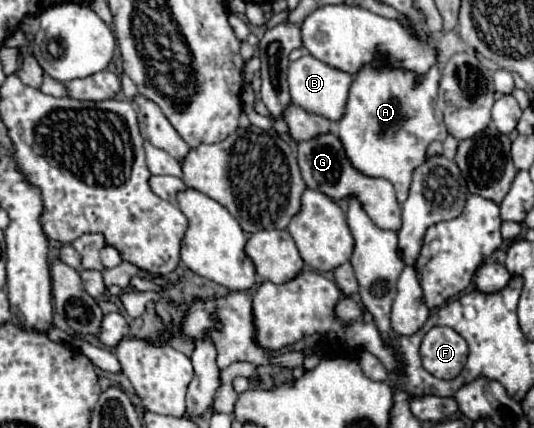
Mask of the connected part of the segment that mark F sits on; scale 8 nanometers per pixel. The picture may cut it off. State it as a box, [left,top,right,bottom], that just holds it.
[422,327,468,379]

